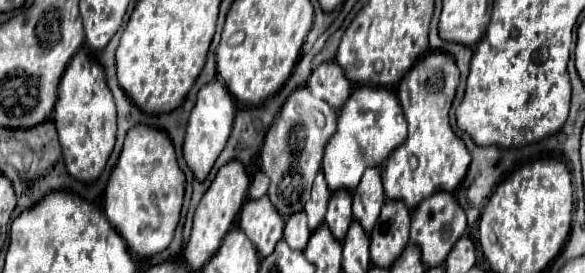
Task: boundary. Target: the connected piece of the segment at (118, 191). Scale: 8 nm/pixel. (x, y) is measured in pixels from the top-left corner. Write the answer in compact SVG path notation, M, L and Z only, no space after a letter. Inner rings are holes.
M142 123L132 127L104 191L106 219L110 219L126 239L130 251L140 257L152 257L170 245L180 219L184 185L186 179L178 167L176 151L168 133ZM152 209L156 213L150 213Z

